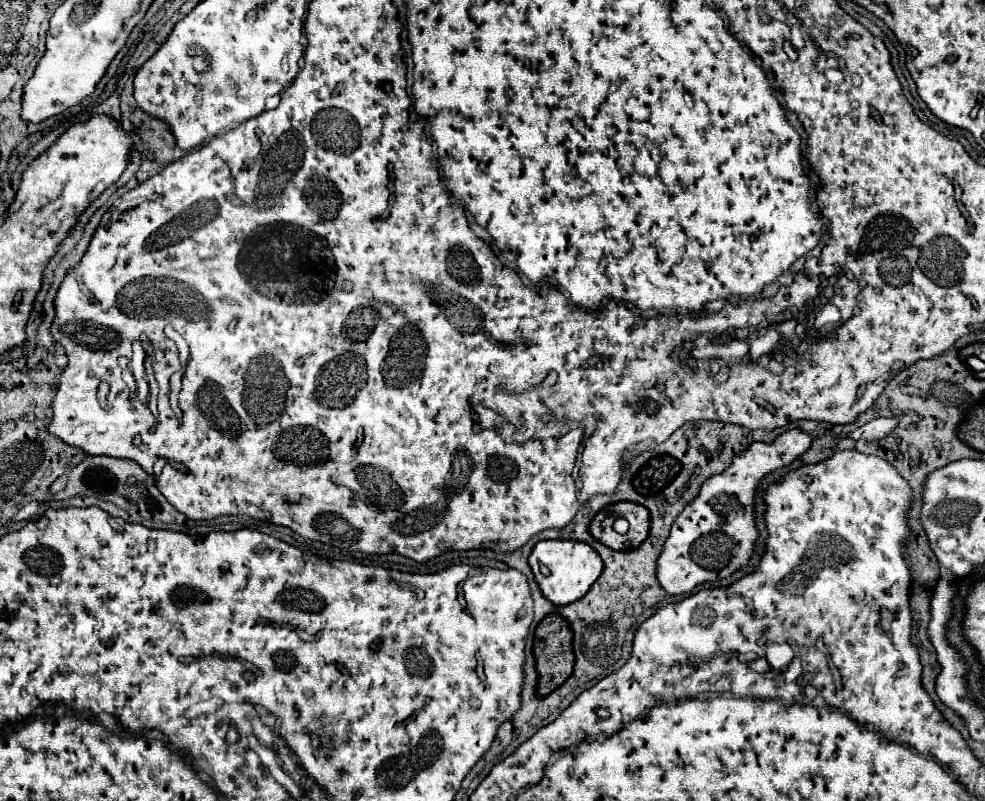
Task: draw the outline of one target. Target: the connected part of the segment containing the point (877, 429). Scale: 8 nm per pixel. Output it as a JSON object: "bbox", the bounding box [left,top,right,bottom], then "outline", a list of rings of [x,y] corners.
{"bbox":[849,417,899,441],"outline":[[[877,417],[877,419],[865,423],[863,427],[859,427],[857,431],[849,433],[849,437],[865,439],[865,441],[881,441],[881,439],[889,437],[891,433],[895,433],[897,427],[899,427],[899,421],[895,417]]]}

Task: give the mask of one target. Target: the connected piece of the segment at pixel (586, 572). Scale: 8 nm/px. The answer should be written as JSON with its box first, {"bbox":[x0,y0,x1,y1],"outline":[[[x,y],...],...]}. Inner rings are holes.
{"bbox":[529,541,603,605],"outline":[[[539,541],[529,555],[529,565],[535,573],[535,579],[543,591],[543,595],[555,605],[567,605],[581,599],[589,587],[599,579],[603,573],[603,561],[593,547],[585,545],[583,541]]]}

